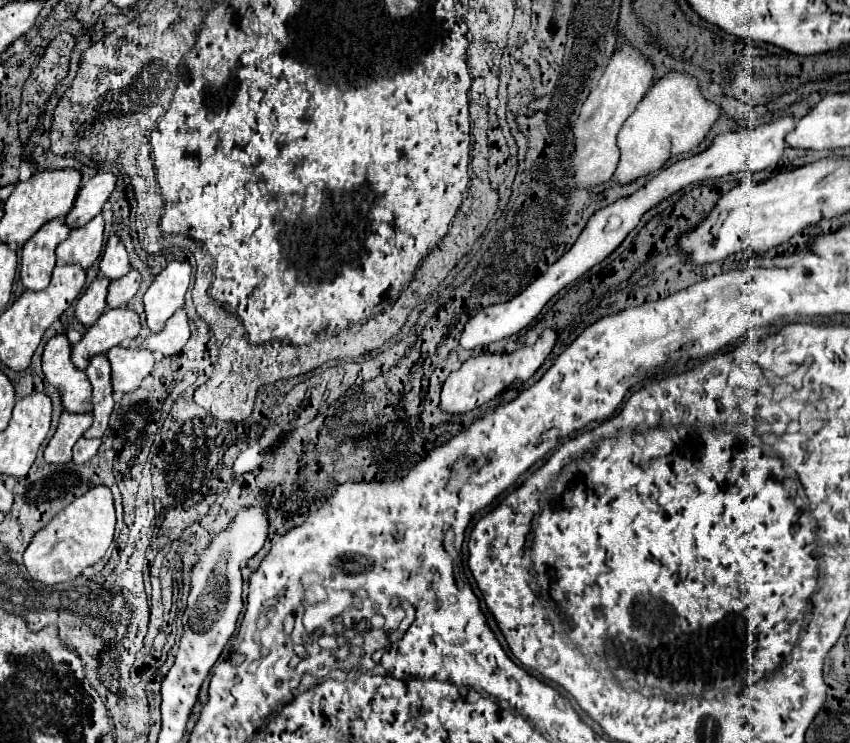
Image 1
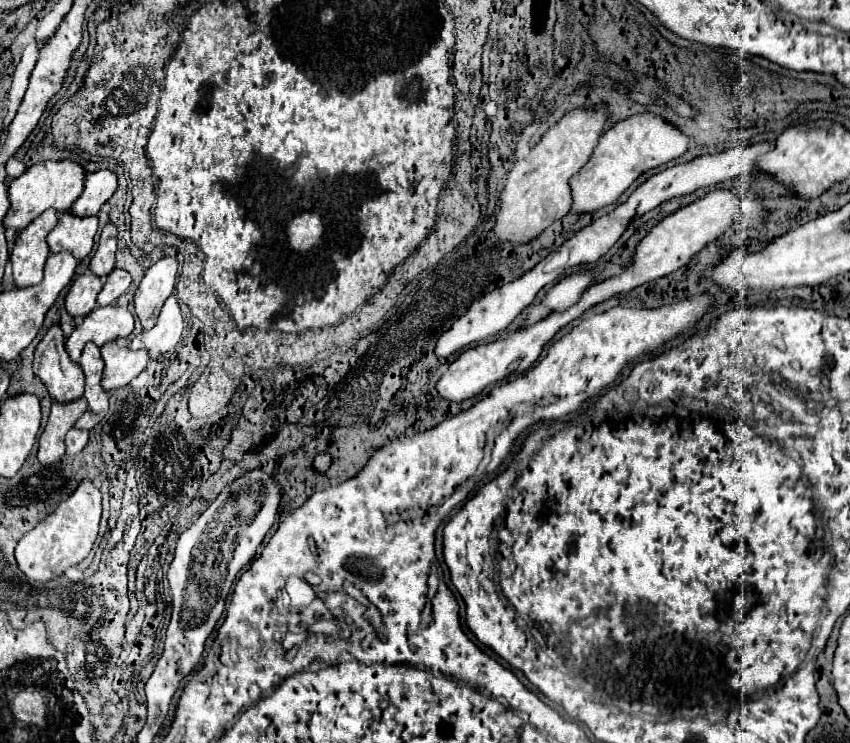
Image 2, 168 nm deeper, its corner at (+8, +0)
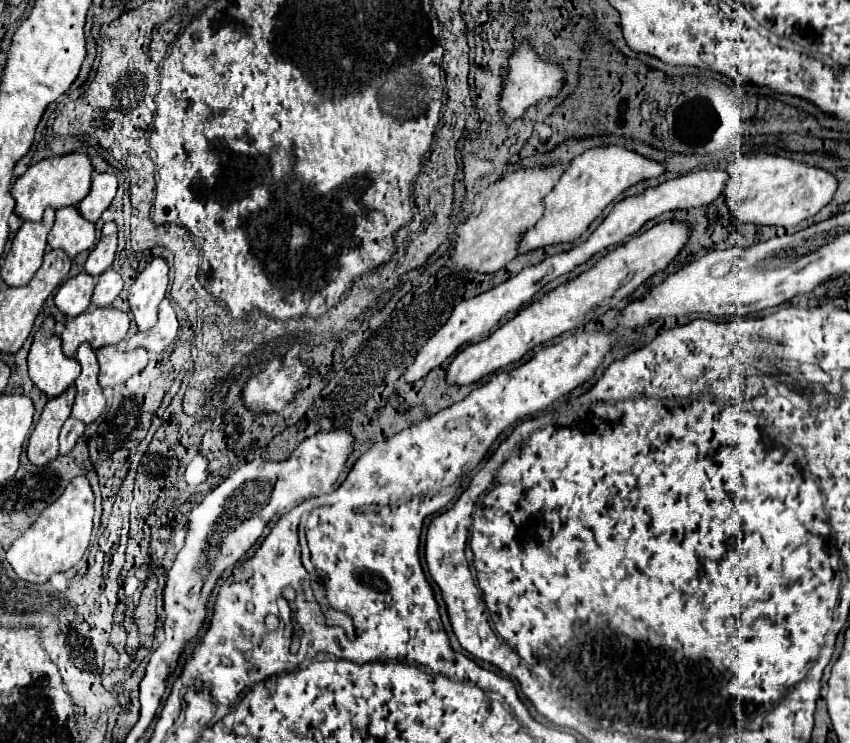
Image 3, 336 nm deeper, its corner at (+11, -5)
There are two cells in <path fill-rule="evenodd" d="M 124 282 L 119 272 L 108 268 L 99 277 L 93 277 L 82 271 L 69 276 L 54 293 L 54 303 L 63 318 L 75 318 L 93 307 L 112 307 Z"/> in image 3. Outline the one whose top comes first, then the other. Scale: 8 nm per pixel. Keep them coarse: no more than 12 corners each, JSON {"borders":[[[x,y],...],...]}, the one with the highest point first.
{"borders":[[[108,268],[95,279],[92,306],[112,307],[124,287]],[[82,271],[54,293],[63,318],[92,307],[96,279]]]}

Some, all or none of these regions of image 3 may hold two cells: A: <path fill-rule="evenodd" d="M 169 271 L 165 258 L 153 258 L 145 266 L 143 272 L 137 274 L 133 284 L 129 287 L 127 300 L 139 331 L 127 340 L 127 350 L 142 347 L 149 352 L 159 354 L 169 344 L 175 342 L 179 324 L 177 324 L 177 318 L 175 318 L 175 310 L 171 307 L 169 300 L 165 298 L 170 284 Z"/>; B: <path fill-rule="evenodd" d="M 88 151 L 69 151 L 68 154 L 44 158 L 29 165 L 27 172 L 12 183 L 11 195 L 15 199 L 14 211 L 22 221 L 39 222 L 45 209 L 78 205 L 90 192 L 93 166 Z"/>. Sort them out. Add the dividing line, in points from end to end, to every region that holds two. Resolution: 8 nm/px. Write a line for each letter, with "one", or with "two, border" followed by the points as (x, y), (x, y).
A: two, border (165, 298), (157, 306), (155, 323), (148, 329), (139, 331)
B: one

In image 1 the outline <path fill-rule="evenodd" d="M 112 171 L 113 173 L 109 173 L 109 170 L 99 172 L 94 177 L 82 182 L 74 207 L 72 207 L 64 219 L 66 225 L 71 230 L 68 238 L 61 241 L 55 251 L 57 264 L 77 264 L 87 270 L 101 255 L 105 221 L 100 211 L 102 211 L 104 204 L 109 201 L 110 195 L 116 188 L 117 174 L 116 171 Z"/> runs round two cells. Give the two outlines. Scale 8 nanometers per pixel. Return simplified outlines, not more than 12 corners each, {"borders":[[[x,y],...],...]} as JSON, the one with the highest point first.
{"borders":[[[99,172],[82,182],[64,219],[82,227],[101,213],[117,174]],[[99,214],[71,229],[55,251],[57,264],[90,268],[103,251]]]}

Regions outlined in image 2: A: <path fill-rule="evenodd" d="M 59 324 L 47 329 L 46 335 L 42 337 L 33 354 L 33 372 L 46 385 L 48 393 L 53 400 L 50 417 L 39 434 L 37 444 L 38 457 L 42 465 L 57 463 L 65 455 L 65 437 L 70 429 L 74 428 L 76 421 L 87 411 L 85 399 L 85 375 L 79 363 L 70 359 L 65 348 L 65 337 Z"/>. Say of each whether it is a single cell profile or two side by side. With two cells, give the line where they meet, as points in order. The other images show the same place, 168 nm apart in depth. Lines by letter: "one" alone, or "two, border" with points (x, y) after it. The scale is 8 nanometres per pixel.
A: two, border (83, 396), (69, 402), (53, 402)

